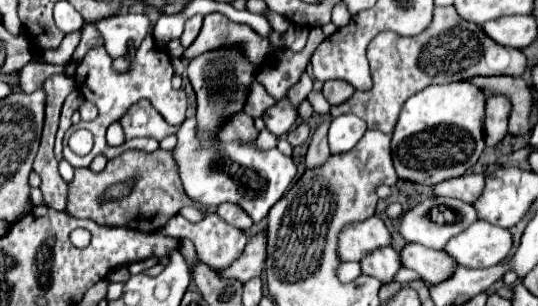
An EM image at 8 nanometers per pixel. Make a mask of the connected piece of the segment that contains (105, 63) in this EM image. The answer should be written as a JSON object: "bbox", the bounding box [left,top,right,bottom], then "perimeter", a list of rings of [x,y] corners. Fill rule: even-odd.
{"bbox":[64,35,186,167],"perimeter":[[[148,35],[148,37],[144,39],[144,43],[138,47],[136,55],[138,55],[138,63],[134,63],[128,73],[120,75],[120,73],[116,73],[116,71],[112,69],[112,59],[108,57],[106,49],[104,49],[104,47],[96,47],[96,49],[92,49],[92,51],[86,53],[86,57],[84,57],[82,63],[80,63],[80,67],[76,69],[76,83],[78,83],[80,91],[82,91],[84,95],[86,95],[86,91],[88,91],[88,93],[90,93],[90,95],[88,95],[88,101],[92,101],[96,107],[100,107],[100,111],[98,111],[98,117],[94,120],[87,123],[80,121],[78,125],[72,125],[72,127],[66,131],[66,135],[64,135],[64,159],[66,159],[72,167],[88,167],[98,153],[104,153],[108,159],[116,157],[116,153],[122,153],[124,147],[116,149],[116,147],[110,147],[110,145],[106,143],[106,131],[111,123],[118,121],[118,119],[126,113],[126,109],[128,109],[132,103],[136,103],[136,101],[140,101],[140,99],[150,99],[152,105],[164,115],[164,119],[166,119],[170,125],[180,125],[180,123],[186,119],[186,93],[184,93],[184,91],[176,91],[176,89],[172,89],[172,85],[170,85],[170,79],[172,79],[174,71],[172,71],[168,53],[166,53],[164,49],[158,49],[156,43],[154,43],[154,39],[152,39],[152,35]],[[80,127],[82,127],[82,129],[88,129],[88,131],[94,135],[94,149],[92,149],[86,157],[80,157],[80,155],[76,155],[72,149],[68,149],[70,133],[74,133],[74,131],[80,129]]]}

